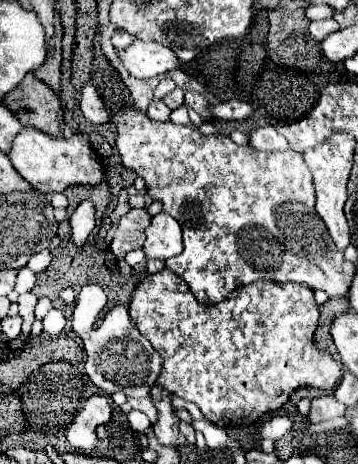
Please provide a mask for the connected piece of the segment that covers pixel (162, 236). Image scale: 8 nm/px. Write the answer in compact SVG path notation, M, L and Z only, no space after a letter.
M165 212L151 218L151 224L145 230L145 236L147 240L143 244L143 252L147 258L167 260L183 252L181 226L177 224L177 220L173 220L173 216Z

